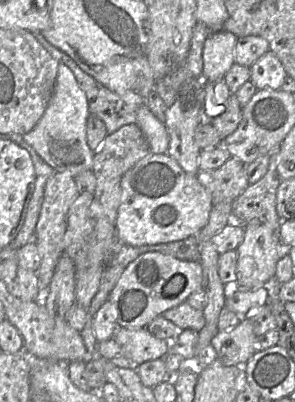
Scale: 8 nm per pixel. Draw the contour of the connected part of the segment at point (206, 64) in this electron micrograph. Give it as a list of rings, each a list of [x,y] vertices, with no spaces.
[[[225,30],[212,32],[203,48],[203,79],[215,82],[224,79],[235,63],[234,49],[237,36]]]

